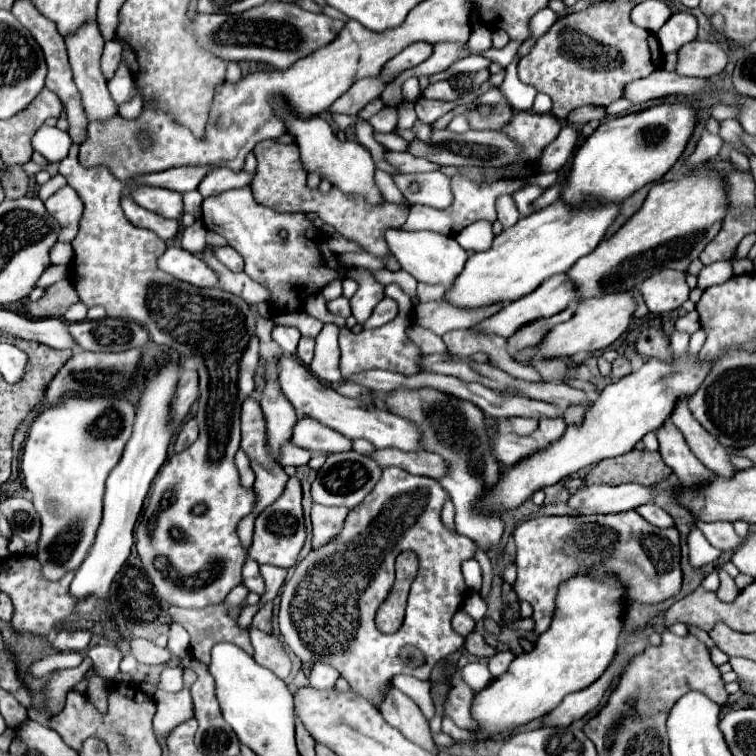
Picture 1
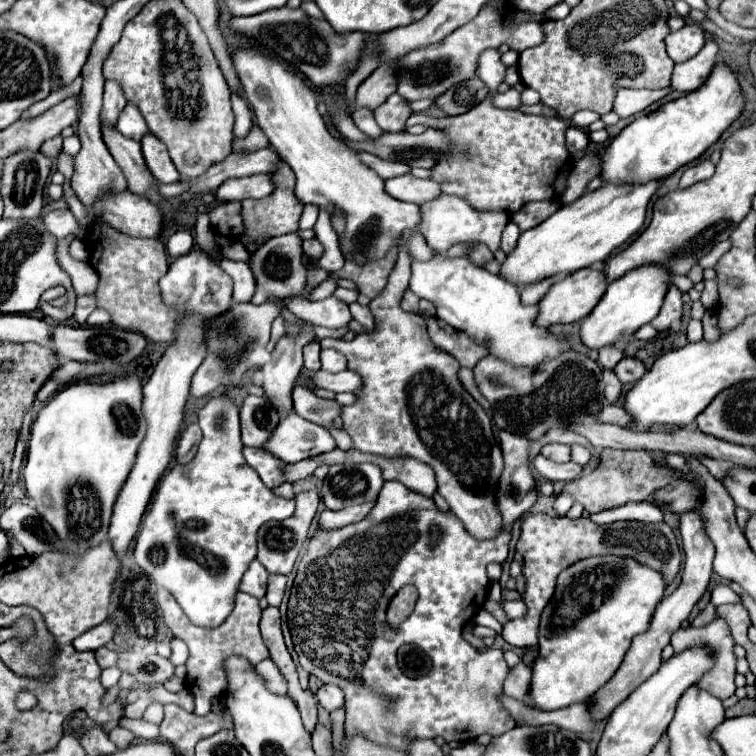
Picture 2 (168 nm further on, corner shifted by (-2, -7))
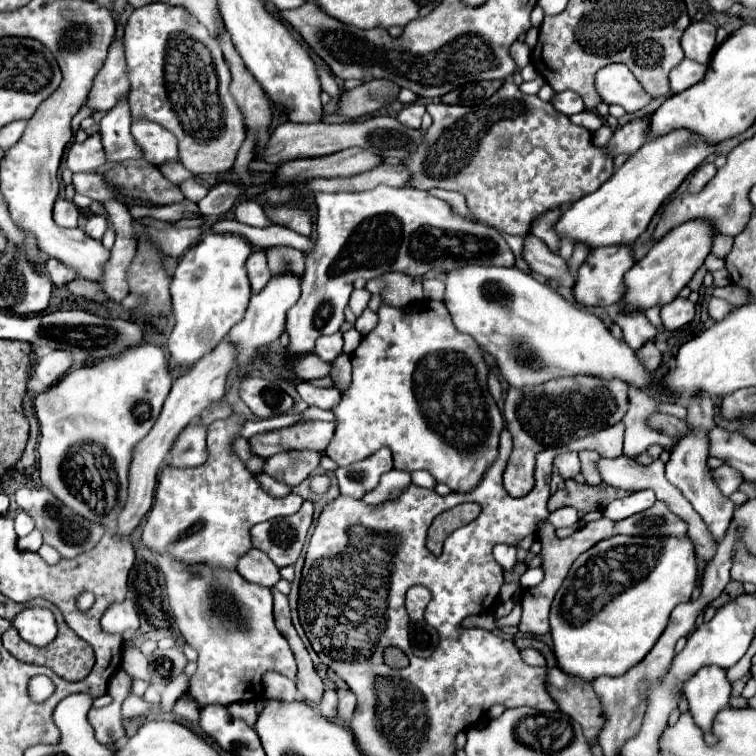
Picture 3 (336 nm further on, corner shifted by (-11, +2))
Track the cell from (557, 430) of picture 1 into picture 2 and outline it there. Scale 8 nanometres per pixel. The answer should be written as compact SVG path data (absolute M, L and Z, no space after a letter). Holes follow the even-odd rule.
M547 444L547 446L543 446L541 454L549 460L555 460L555 462L569 462L571 460L571 448L567 444Z

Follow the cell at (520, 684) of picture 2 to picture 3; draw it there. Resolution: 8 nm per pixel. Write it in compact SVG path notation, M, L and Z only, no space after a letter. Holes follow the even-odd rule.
M554 667L548 669L548 691L560 705L560 711L582 725L584 737L590 741L590 745L598 743L598 733L606 719L602 703L592 685L580 679L572 679L572 675Z

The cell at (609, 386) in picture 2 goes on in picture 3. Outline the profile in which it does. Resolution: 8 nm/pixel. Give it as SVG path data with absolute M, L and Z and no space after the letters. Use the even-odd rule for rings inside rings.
M630 387L630 407L624 417L626 425L626 437L624 437L624 455L636 457L642 455L650 445L658 443L666 449L672 449L680 439L656 431L652 425L648 425L648 419L658 413L658 401L650 399L646 393L638 391L636 387Z

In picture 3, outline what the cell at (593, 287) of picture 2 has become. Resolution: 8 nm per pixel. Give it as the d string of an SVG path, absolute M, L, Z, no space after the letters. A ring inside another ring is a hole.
M612 245L612 247L600 247L592 249L586 263L578 269L578 281L574 285L574 297L582 305L612 305L618 303L626 291L624 287L624 273L632 269L634 265L634 253L632 245Z

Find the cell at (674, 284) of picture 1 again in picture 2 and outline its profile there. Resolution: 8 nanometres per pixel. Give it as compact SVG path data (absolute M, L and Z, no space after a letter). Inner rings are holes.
M669 282L667 286L667 294L663 298L663 306L659 310L659 314L651 320L651 326L655 326L657 330L667 330L671 328L673 322L681 320L681 312L683 312L683 300L681 300L681 290Z

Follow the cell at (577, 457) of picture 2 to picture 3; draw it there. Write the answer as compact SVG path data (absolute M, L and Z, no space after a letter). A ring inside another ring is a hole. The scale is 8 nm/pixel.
M582 451L580 453L580 461L582 461L582 475L584 475L584 481L588 485L600 485L602 483L602 477L598 473L598 461L600 461L600 455L596 451Z

